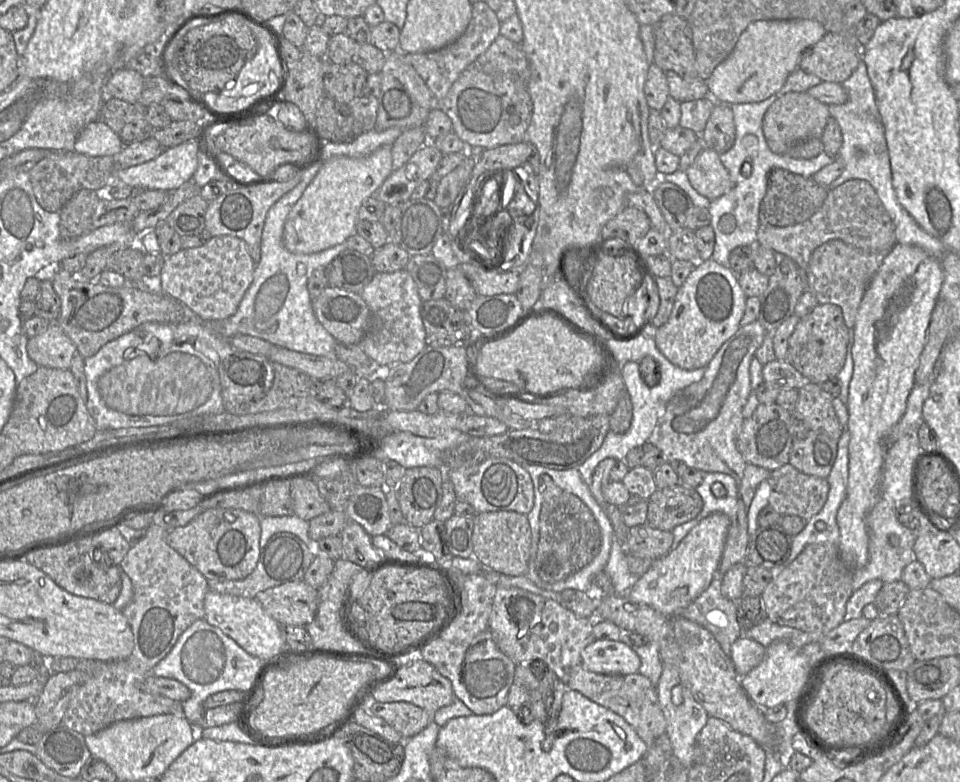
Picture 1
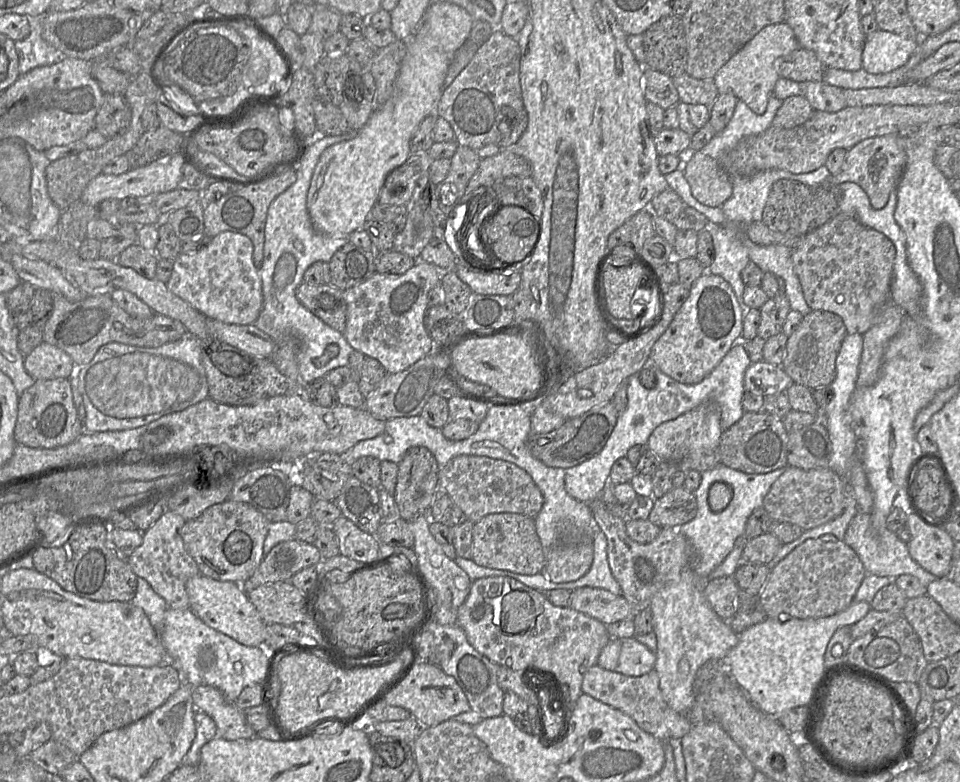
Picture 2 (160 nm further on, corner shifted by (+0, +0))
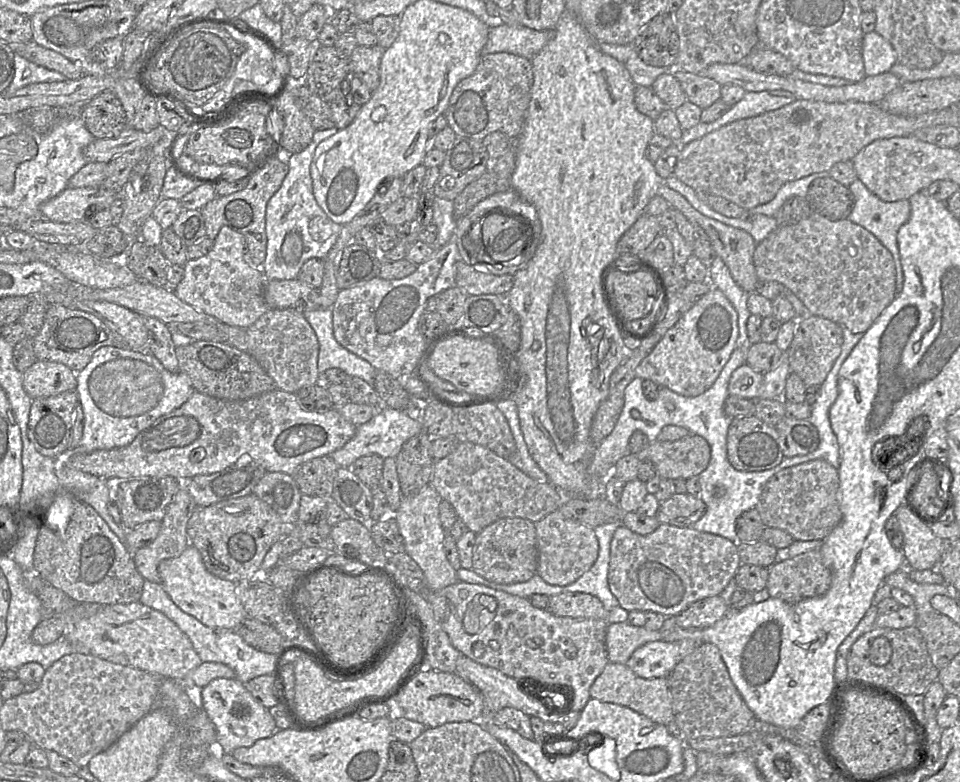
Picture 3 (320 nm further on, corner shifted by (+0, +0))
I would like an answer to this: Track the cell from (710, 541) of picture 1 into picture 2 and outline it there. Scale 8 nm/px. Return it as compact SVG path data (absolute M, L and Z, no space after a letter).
M687 566L677 582L665 585L651 597L648 606L657 641L653 670L659 677L664 701L679 714L687 714L693 704L693 681L698 668L709 660L724 660L738 643L729 621L721 619L707 603L703 595L705 581Z

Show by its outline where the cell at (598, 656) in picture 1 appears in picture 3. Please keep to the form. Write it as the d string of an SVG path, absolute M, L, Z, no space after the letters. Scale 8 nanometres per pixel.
M654 641L637 648L625 665L644 679L666 678L680 659L678 642Z

